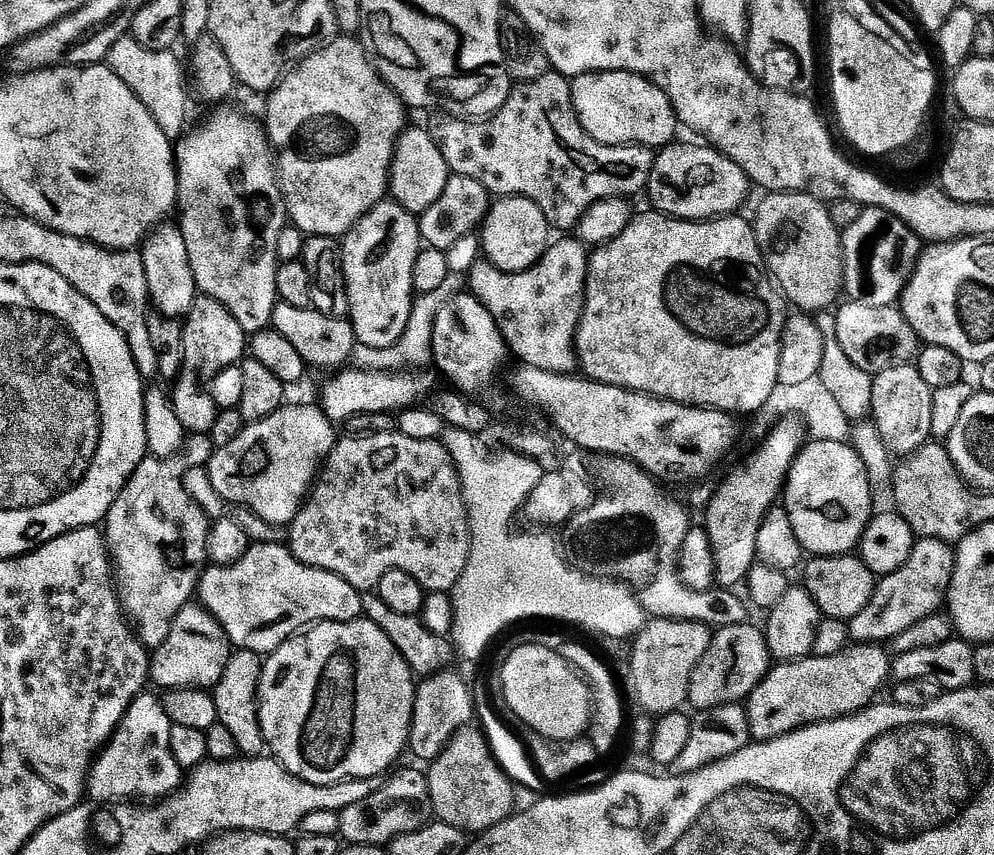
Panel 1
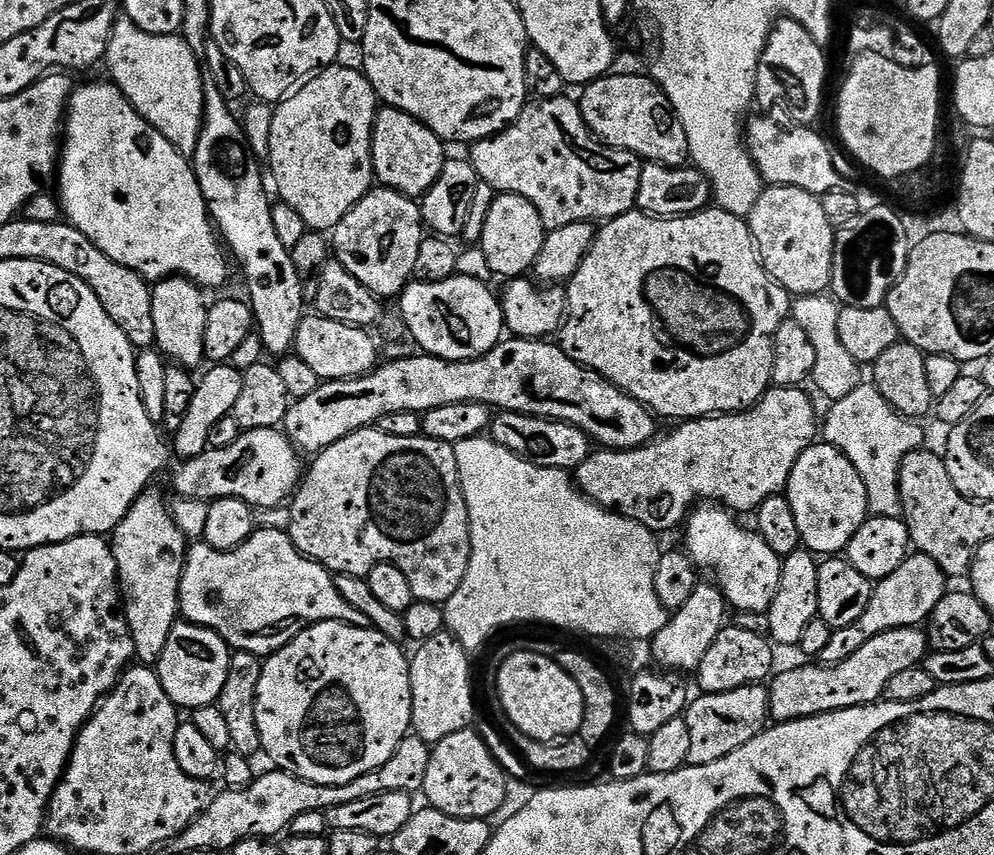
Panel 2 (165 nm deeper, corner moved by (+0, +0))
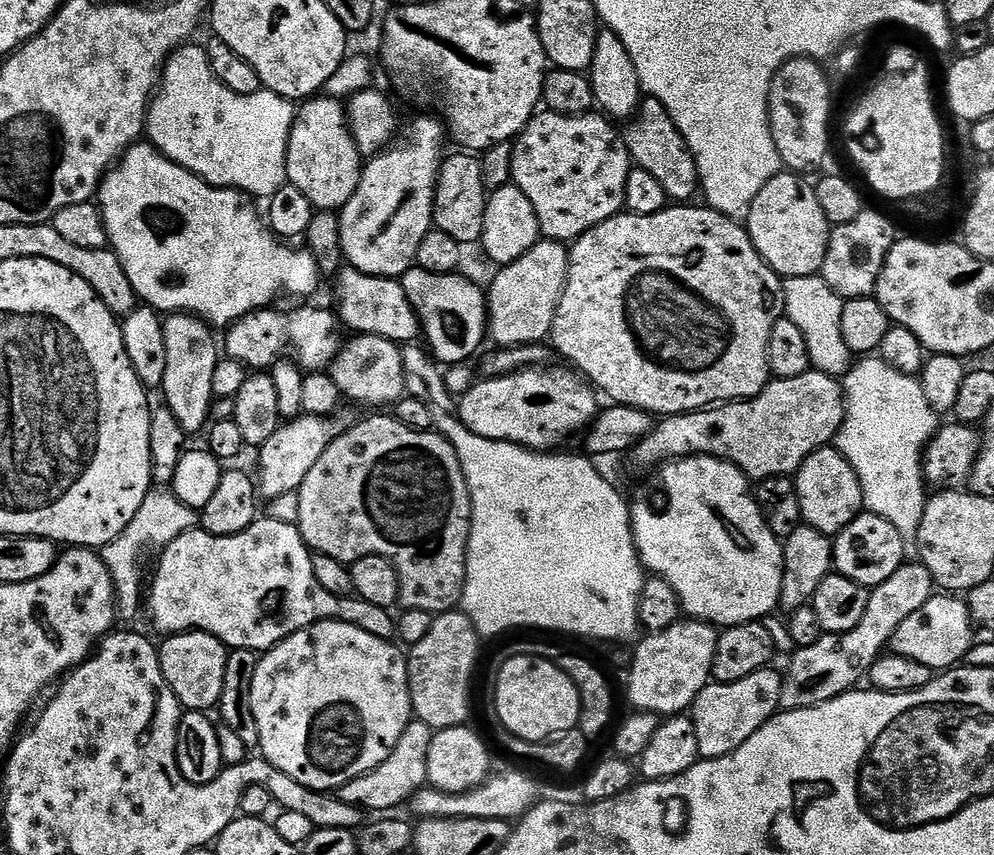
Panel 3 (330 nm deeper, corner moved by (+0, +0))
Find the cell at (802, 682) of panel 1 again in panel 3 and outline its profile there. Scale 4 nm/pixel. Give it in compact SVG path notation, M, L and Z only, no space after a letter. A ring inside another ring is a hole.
M934 594L926 606L914 610L914 614L910 614L910 618L906 618L906 622L894 630L890 652L893 656L910 658L933 670L951 670L967 661L968 651L974 643L972 631L972 615L963 599L952 594Z

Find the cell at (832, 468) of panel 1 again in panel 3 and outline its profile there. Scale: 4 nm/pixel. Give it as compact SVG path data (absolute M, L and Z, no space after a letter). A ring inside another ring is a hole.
M835 446L819 448L817 452L811 452L806 458L806 462L802 462L800 469L794 473L794 479L798 502L802 506L802 518L804 523L809 524L814 530L835 538L843 528L850 526L850 522L854 522L856 516L861 515L864 495L862 494L860 479L856 471L850 466L848 459Z

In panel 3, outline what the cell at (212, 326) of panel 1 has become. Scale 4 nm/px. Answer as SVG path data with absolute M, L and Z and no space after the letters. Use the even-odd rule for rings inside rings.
M261 308L227 329L228 341L222 344L227 359L237 360L249 370L270 370L279 360L288 357L308 374L320 374L331 369L346 343L346 327L335 311L327 312L324 308L300 308L297 312L272 311L276 310Z

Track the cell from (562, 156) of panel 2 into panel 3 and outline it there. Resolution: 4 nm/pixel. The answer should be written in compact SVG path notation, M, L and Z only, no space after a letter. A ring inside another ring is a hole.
M544 110L520 133L512 151L511 183L530 198L543 239L571 242L611 216L621 215L626 178L634 165L615 127L603 114L563 116Z

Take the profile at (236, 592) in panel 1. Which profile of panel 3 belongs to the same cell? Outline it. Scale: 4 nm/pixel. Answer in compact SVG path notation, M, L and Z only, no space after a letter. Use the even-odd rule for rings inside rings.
M258 518L244 532L233 536L215 536L203 530L193 530L174 538L174 542L162 549L159 556L156 577L152 584L150 580L146 592L146 612L152 615L153 626L163 634L193 630L208 632L229 649L248 648L260 654L282 643L290 634L317 624L319 620L338 619L383 640L397 639L397 617L389 609L370 606L370 602L359 598L335 596L320 585L318 578L314 578L313 553L295 523Z

